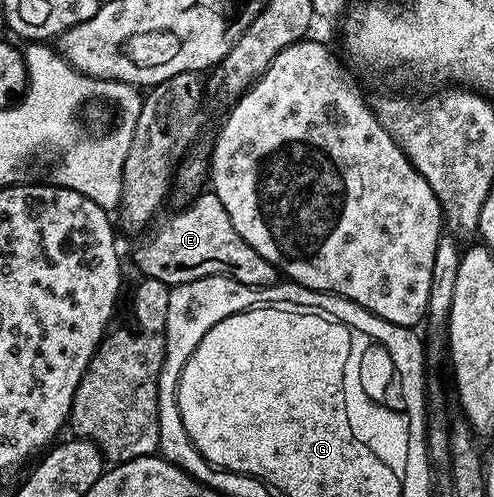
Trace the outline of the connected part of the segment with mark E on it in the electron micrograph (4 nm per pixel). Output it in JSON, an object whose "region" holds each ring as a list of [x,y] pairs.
{"region":[[[199,193],[191,202],[191,206],[176,211],[151,238],[141,239],[142,247],[135,252],[134,262],[145,277],[160,280],[171,288],[204,276],[228,276],[249,286],[273,286],[279,281],[280,271],[232,228],[224,204],[214,193]]]}

